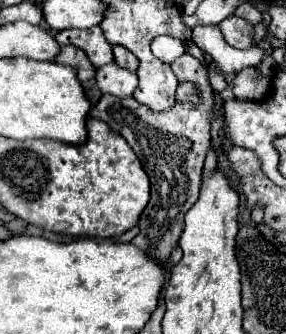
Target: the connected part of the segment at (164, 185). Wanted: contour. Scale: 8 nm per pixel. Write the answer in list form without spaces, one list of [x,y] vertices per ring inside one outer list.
[[[184,53],[178,59],[174,59],[170,63],[172,71],[178,77],[178,83],[194,83],[198,89],[198,105],[192,103],[176,103],[174,109],[168,109],[166,113],[152,113],[152,109],[148,109],[146,105],[140,105],[134,97],[112,97],[112,95],[102,95],[98,105],[90,111],[90,115],[94,119],[102,119],[110,125],[112,131],[120,133],[128,145],[134,149],[134,153],[138,155],[146,175],[150,177],[150,203],[146,205],[144,213],[140,215],[140,235],[132,239],[132,243],[136,247],[140,247],[142,251],[148,251],[148,255],[156,257],[158,261],[166,263],[170,261],[170,251],[178,245],[180,239],[180,231],[184,227],[184,213],[194,205],[194,201],[198,199],[198,189],[200,189],[200,181],[202,181],[202,167],[204,167],[204,157],[206,151],[210,147],[210,111],[214,105],[214,91],[208,83],[208,73],[206,67],[192,55]]]

